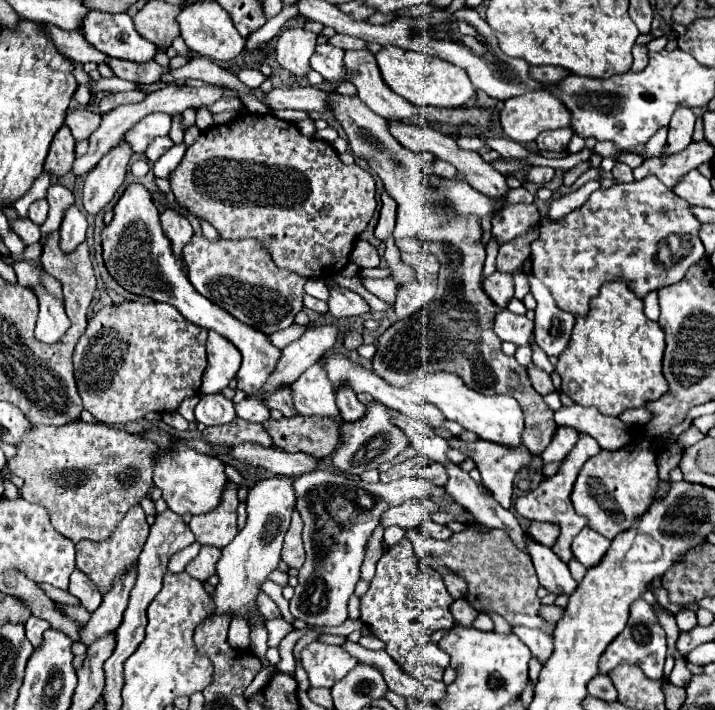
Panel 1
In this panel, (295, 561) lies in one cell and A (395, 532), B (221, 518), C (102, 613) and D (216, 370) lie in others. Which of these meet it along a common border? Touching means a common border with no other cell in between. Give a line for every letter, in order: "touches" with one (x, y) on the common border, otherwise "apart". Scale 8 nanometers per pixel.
A: apart
B: apart
C: apart
D: apart

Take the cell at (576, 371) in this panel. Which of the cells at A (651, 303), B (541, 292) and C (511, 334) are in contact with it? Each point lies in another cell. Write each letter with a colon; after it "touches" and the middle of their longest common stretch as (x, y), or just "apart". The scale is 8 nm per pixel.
A: touches (645, 314)
B: touches (569, 337)
C: apart

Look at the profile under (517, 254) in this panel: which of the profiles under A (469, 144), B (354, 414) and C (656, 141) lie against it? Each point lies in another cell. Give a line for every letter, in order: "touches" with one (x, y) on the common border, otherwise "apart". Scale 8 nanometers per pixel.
A: apart
B: apart
C: apart

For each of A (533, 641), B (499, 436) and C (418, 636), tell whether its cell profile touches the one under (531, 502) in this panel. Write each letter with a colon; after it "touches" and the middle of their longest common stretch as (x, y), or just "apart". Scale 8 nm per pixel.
A: apart
B: apart
C: apart

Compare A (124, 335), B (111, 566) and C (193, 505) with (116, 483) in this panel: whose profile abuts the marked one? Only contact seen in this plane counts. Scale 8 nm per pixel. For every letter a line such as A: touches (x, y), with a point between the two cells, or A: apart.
A: touches (110, 424)
B: touches (112, 531)
C: touches (154, 467)

